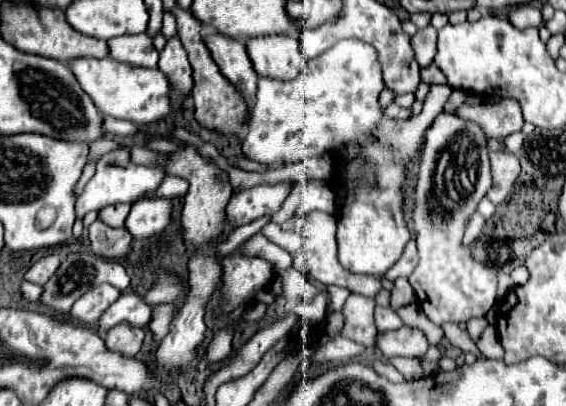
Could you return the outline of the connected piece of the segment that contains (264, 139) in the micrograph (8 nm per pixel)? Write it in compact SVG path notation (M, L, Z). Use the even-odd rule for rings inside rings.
M341 39L333 47L329 47L323 55L315 59L303 57L303 71L291 79L259 79L257 101L249 119L249 135L243 141L243 153L259 163L271 165L271 169L283 167L285 163L303 161L307 157L323 155L339 145L349 145L351 141L361 141L363 151L361 157L355 161L375 165L377 173L377 189L359 189L347 191L337 201L337 245L339 245L339 263L351 273L365 273L365 275L385 275L403 253L405 243L411 239L411 233L405 225L401 215L401 187L405 181L405 165L421 151L421 143L425 139L427 127L433 119L443 111L447 97L451 95L451 87L447 85L431 85L429 93L423 101L423 111L407 121L387 121L381 117L381 105L377 97L383 89L381 67L375 55L375 49L359 39Z

